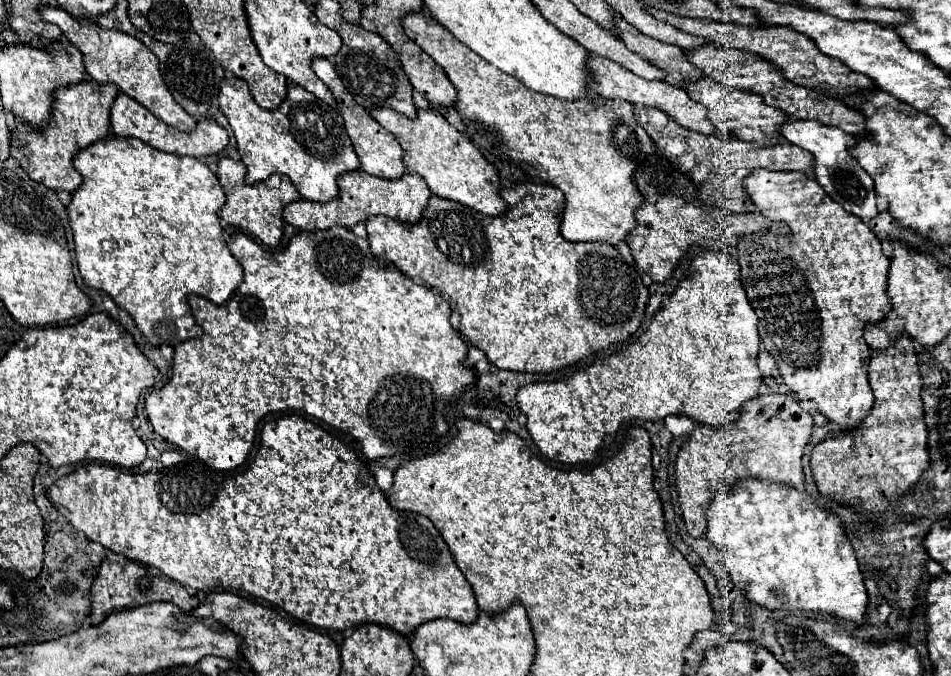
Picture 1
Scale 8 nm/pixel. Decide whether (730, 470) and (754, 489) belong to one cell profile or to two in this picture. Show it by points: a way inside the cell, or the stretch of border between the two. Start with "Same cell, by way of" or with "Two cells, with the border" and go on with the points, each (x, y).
Two cells, with the border (709, 504), (712, 502), (713, 496), (718, 491), (724, 489), (724, 487), (731, 487), (748, 479), (779, 483), (794, 489)

